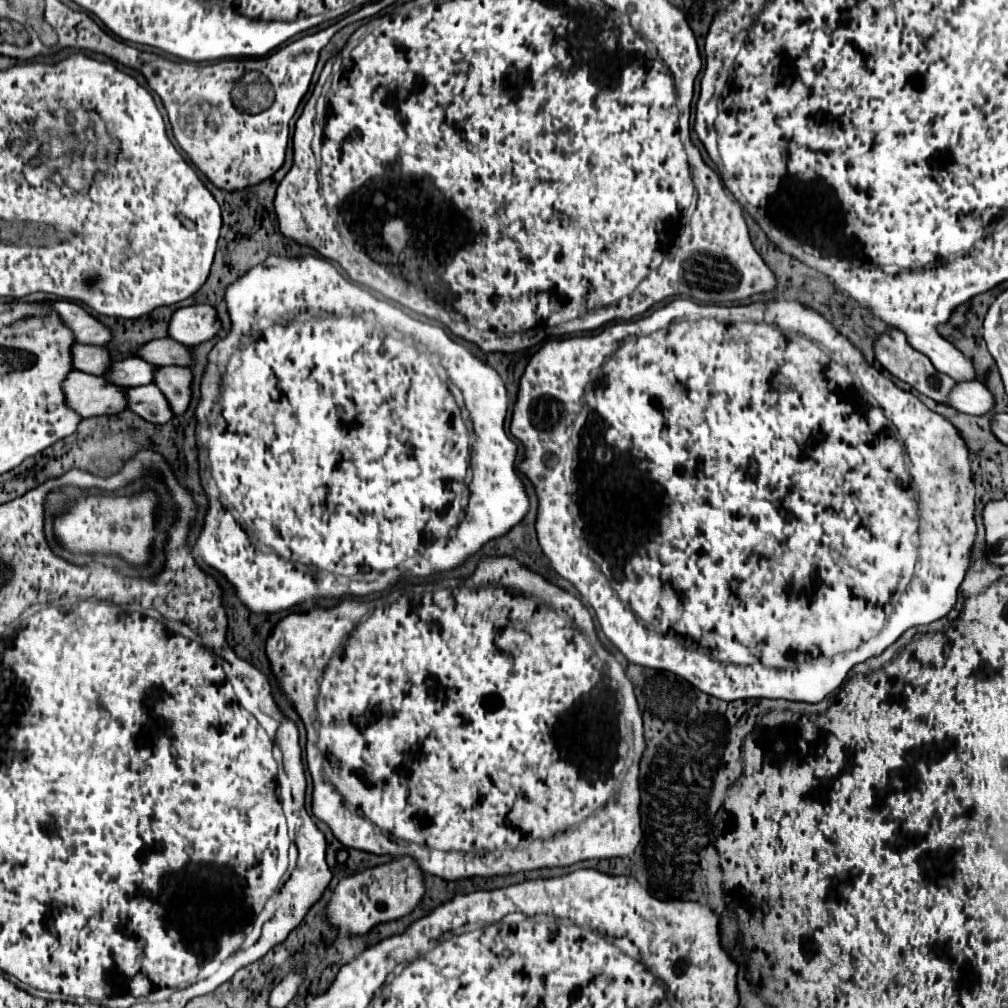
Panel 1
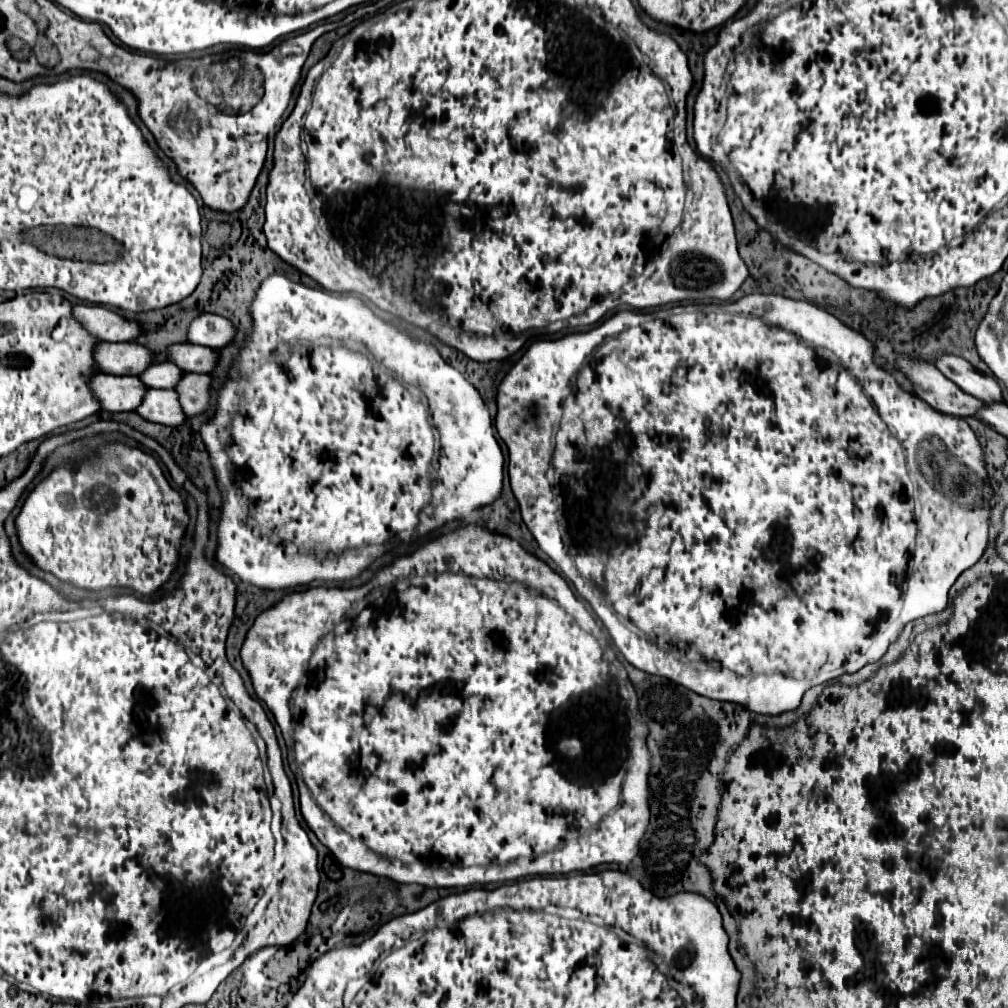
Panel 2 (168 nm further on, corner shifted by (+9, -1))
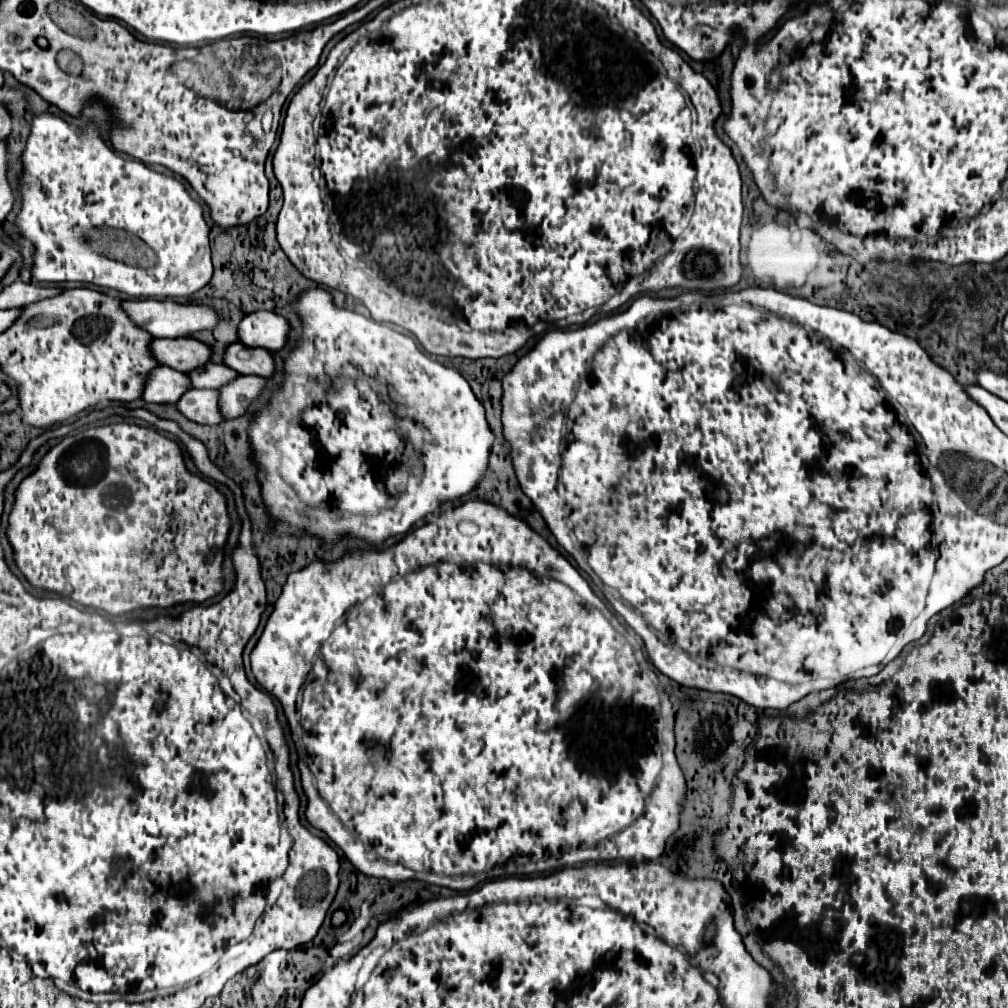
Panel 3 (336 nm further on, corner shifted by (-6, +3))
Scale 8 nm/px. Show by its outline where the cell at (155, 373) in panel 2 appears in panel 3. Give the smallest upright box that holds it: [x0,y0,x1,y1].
[187,363,237,389]

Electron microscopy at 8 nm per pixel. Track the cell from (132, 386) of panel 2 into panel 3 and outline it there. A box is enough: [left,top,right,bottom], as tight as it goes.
[141,367,189,403]

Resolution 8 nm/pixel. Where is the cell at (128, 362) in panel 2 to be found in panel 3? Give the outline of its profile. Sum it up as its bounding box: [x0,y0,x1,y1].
[149,337,211,373]

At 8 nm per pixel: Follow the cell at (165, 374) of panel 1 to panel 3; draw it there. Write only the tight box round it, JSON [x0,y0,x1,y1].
[219,375,265,419]

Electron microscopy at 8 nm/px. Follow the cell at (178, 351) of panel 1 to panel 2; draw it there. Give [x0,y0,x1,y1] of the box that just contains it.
[170,343,218,373]

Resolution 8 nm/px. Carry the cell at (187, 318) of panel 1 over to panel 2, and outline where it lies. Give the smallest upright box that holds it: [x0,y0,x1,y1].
[188,313,236,349]

